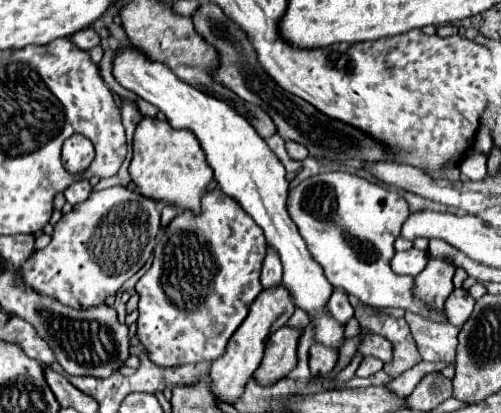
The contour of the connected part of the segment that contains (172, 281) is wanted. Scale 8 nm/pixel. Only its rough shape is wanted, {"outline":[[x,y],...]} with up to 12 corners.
{"outline":[[219,189],[135,287],[149,361],[219,359],[267,243]]}

